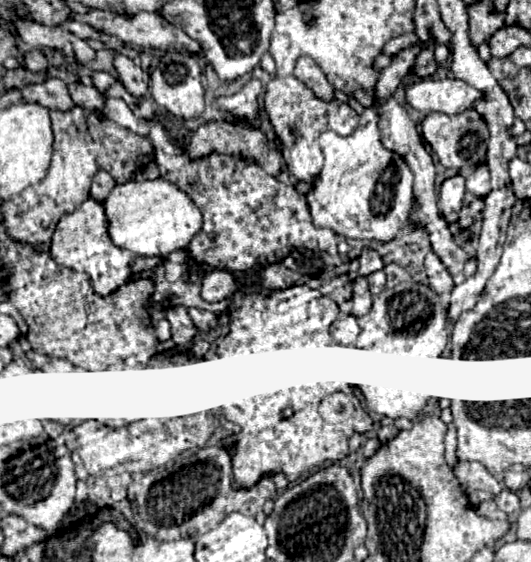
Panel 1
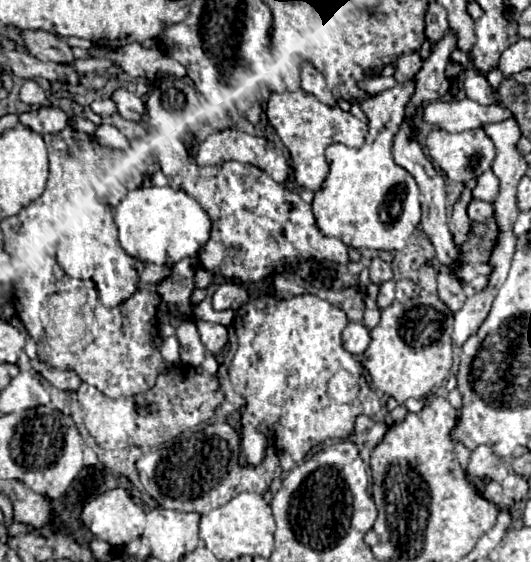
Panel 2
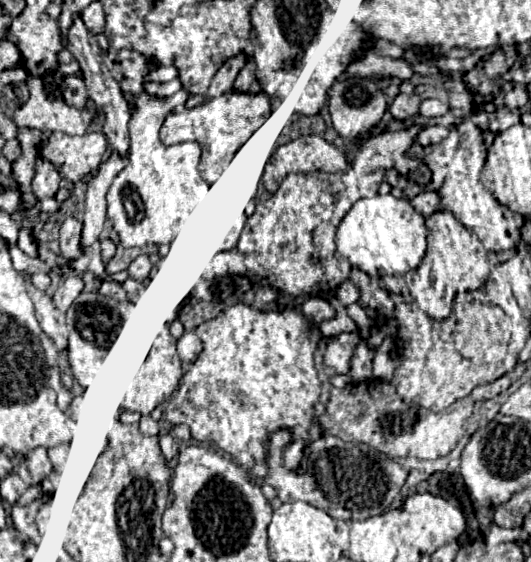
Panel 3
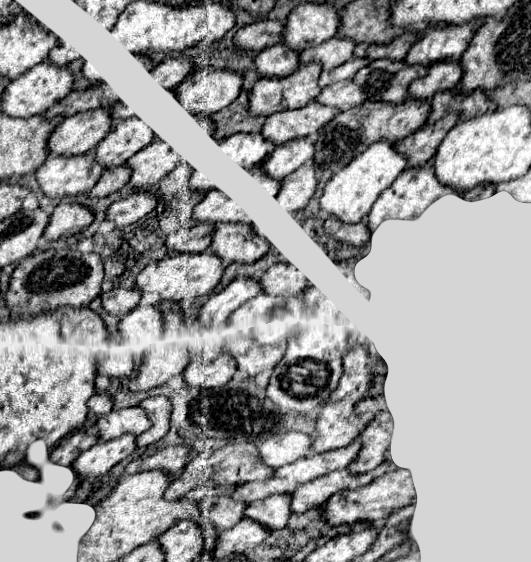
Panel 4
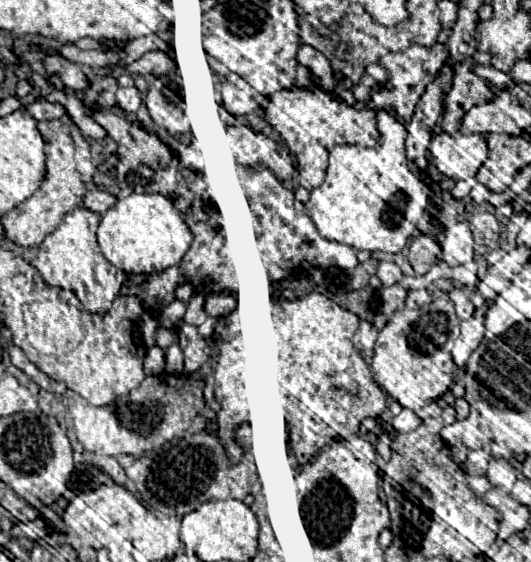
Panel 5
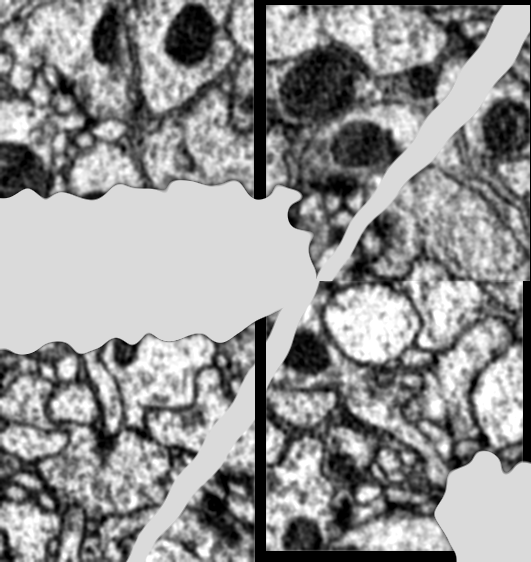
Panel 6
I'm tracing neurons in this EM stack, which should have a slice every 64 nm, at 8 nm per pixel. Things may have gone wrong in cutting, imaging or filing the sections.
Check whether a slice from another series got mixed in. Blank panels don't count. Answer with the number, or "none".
4

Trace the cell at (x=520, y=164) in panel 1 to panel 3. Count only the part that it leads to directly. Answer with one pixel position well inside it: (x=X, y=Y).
(x=6, y=200)

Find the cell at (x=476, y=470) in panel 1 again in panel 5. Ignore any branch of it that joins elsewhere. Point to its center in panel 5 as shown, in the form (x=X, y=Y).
(x=500, y=472)

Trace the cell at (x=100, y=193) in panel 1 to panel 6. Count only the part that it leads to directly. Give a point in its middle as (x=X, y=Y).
(x=413, y=357)

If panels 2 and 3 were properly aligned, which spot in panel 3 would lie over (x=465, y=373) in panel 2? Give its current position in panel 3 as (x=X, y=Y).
(x=52, y=367)

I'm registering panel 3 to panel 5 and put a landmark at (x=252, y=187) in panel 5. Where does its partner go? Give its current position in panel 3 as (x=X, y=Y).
(x=300, y=194)

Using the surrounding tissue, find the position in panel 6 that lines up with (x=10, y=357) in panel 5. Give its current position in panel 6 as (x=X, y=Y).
(x=519, y=214)

